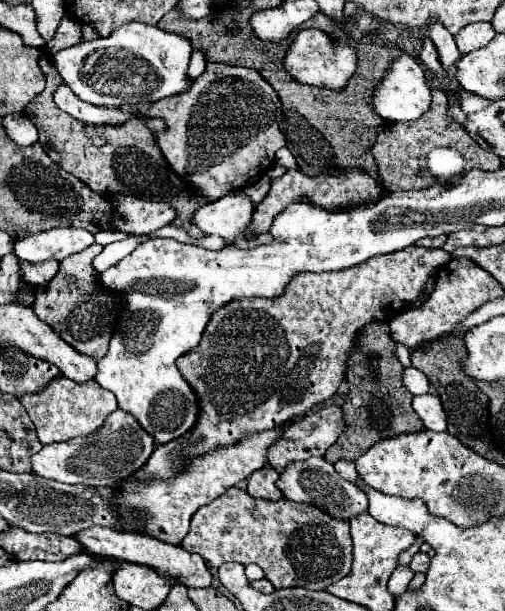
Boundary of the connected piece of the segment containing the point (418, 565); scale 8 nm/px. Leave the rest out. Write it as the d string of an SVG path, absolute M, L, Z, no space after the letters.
M416 552L414 558L412 558L412 562L410 562L410 568L414 572L426 572L428 566L430 566L430 556L424 554L424 552Z

